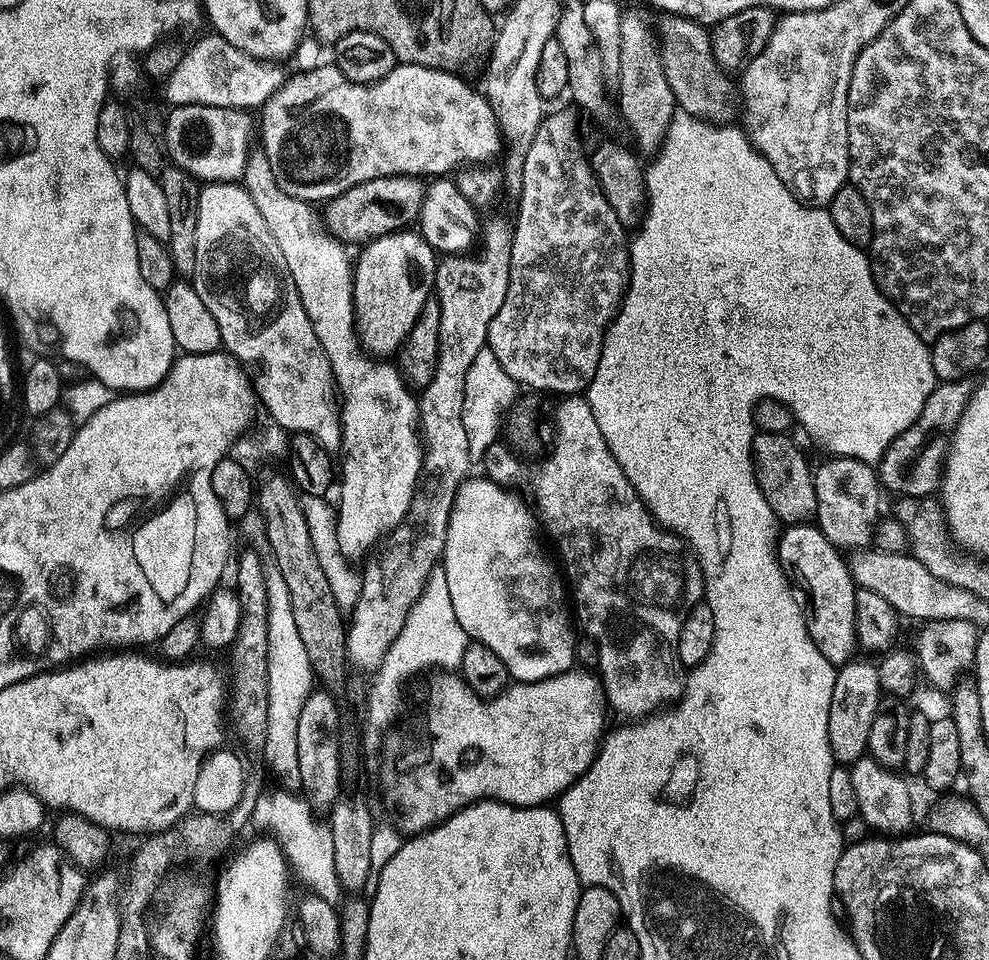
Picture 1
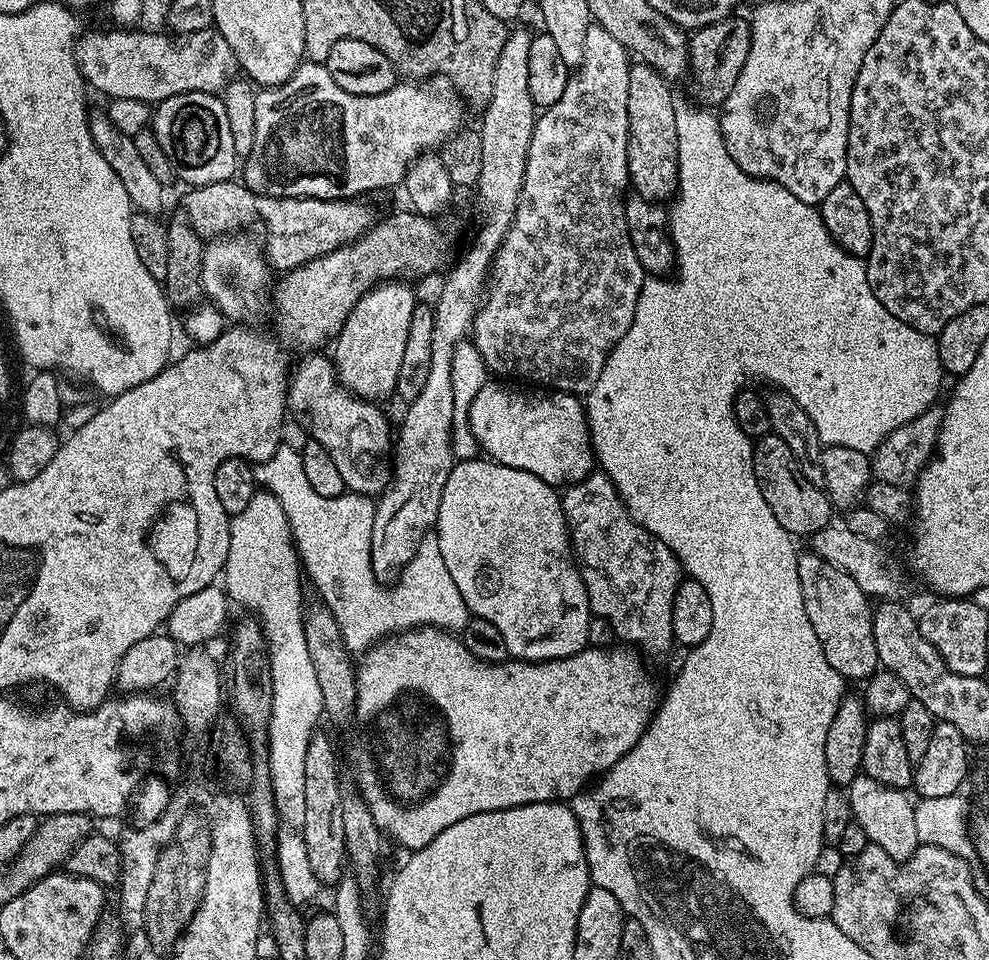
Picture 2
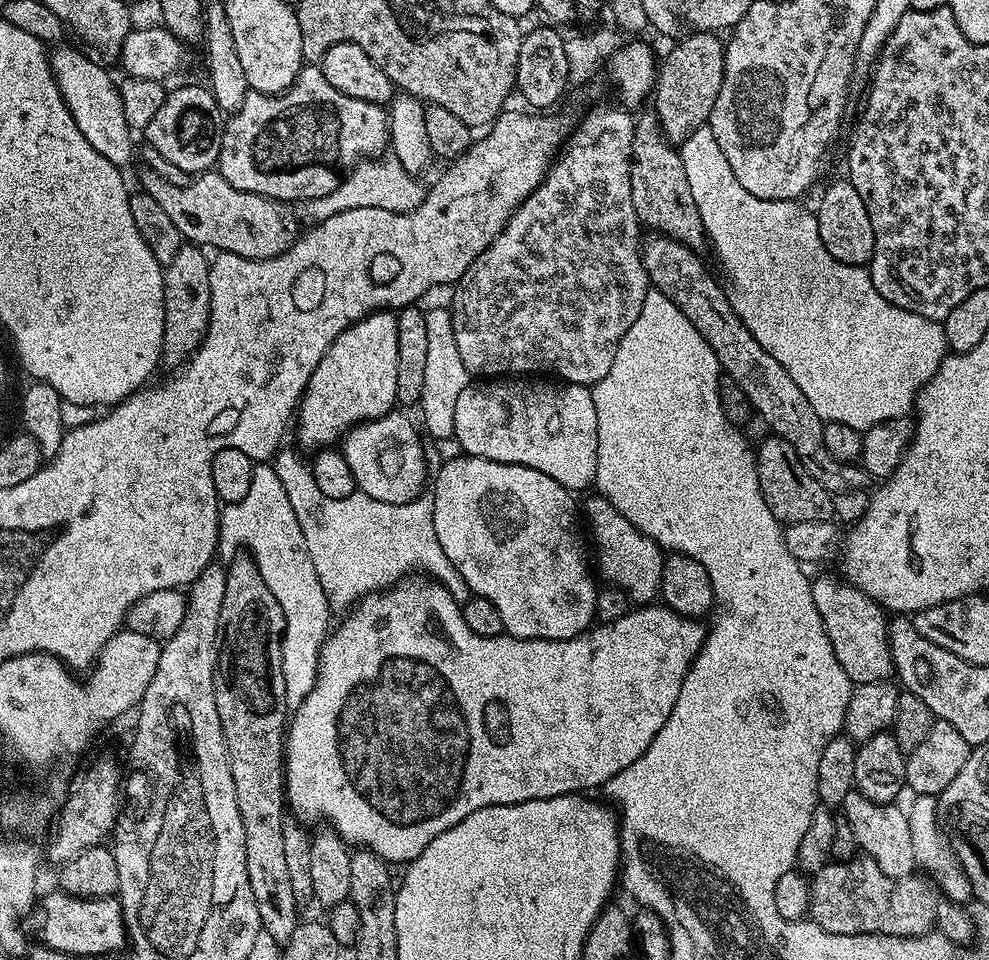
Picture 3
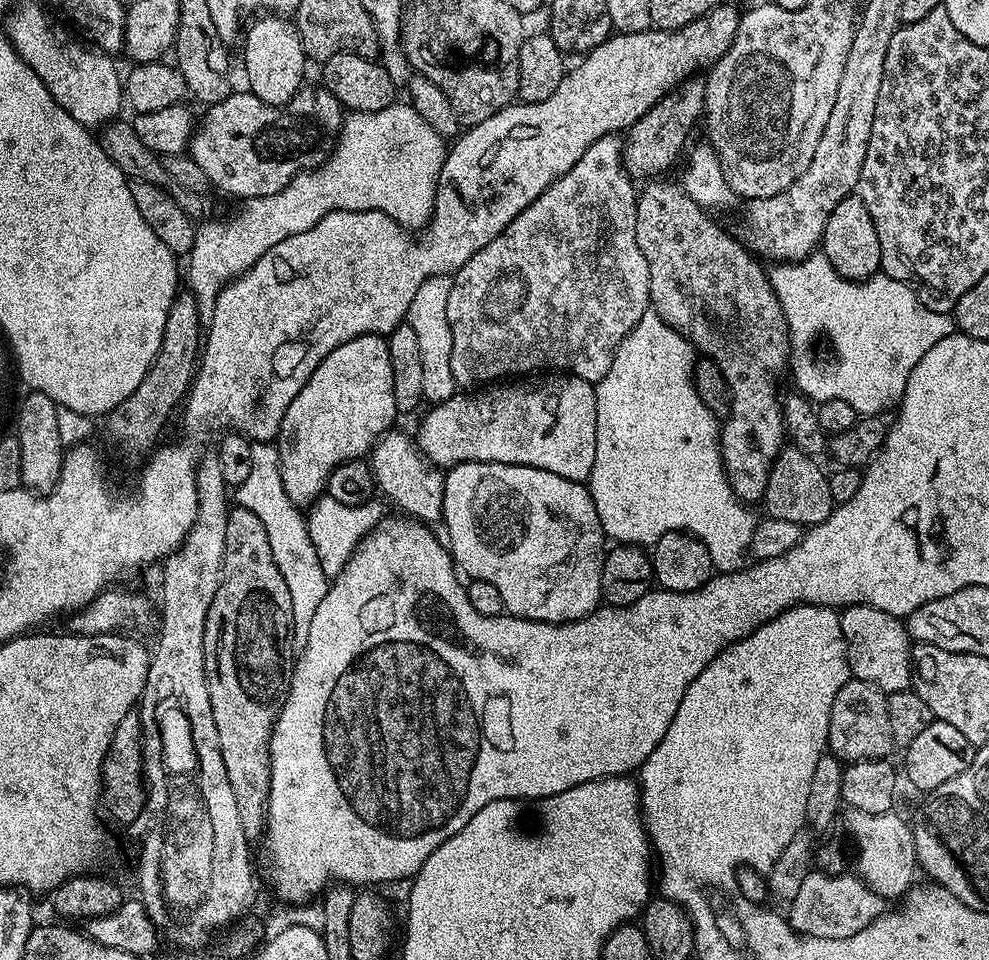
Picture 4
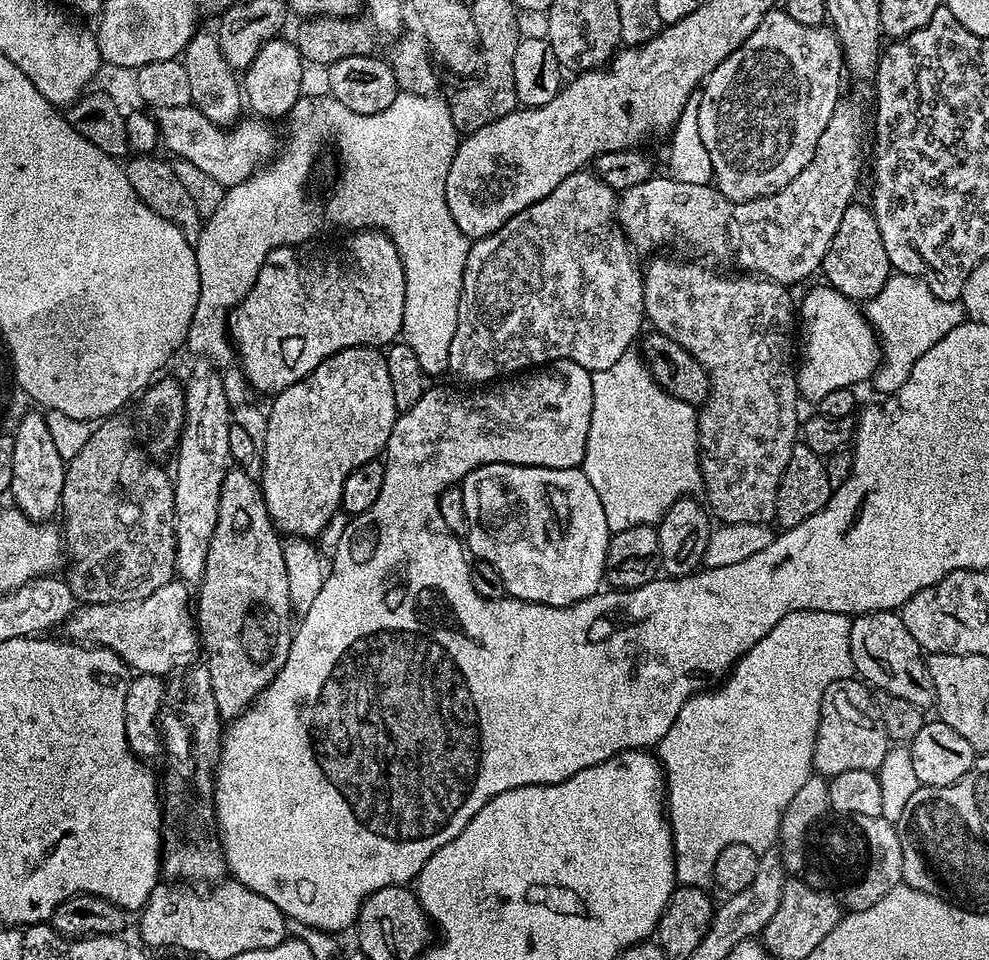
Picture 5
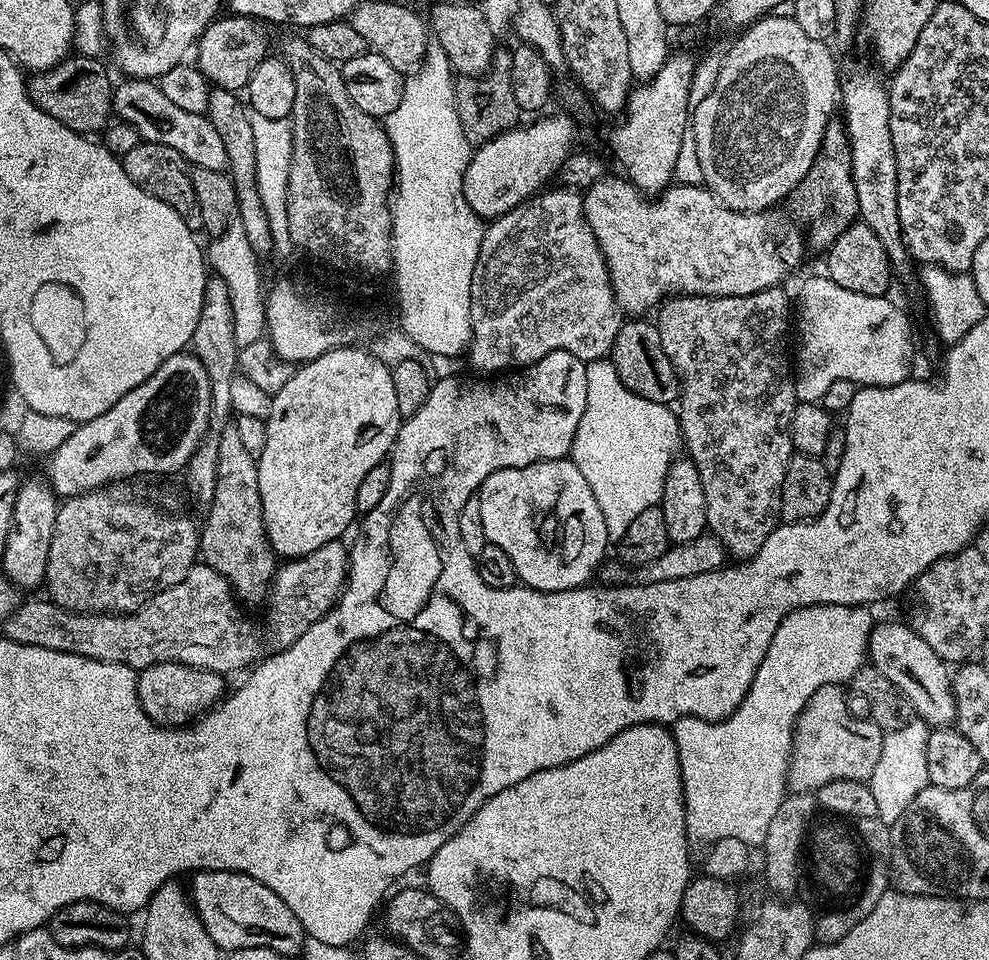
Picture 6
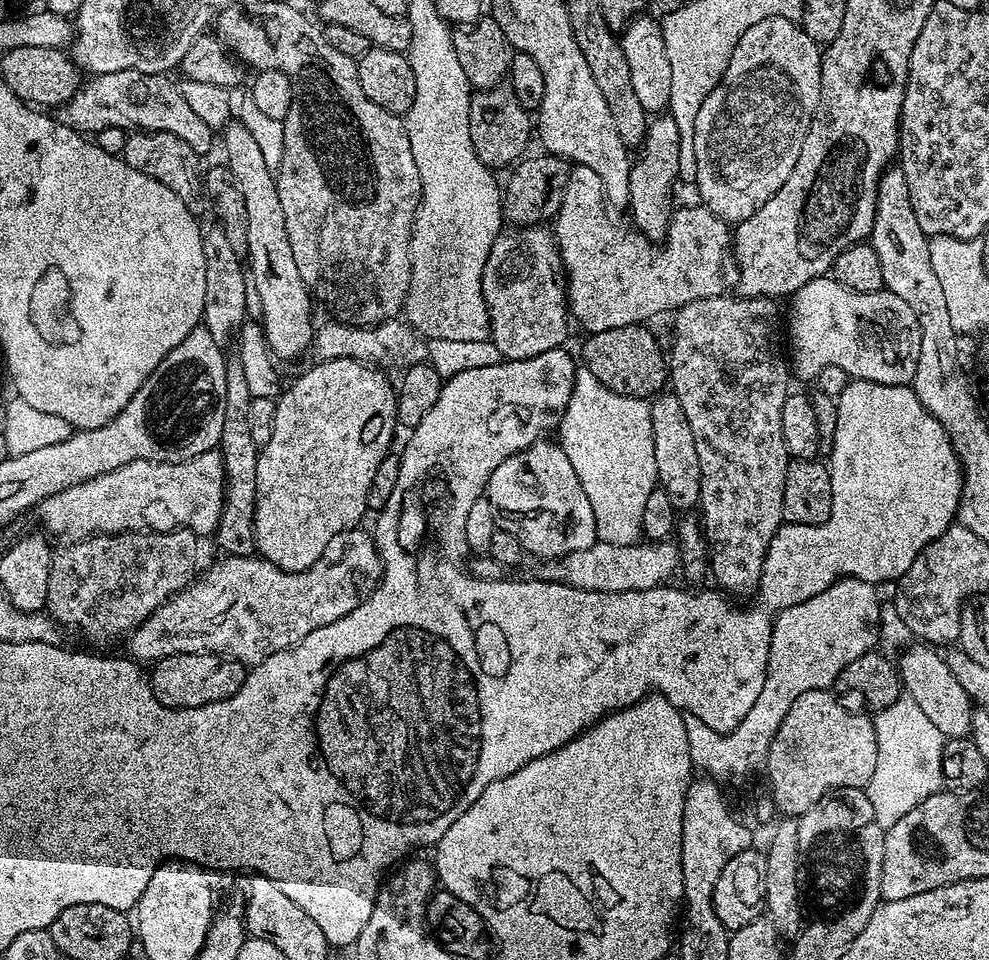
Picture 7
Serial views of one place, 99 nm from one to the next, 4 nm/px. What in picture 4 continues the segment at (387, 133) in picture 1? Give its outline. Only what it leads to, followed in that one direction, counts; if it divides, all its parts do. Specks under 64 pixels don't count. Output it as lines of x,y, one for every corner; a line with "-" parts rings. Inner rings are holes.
301,87
294,98
290,98
290,102
285,104
267,104
253,92
236,90
222,102
207,109
208,117
197,123
192,134
190,155
194,162
198,162
198,166
202,166
213,189
217,188
228,196
237,196
237,201
240,202
278,194
278,190
286,187
299,172
310,172
320,167
332,155
332,149
336,147
336,137
344,124
345,109
327,88
308,87

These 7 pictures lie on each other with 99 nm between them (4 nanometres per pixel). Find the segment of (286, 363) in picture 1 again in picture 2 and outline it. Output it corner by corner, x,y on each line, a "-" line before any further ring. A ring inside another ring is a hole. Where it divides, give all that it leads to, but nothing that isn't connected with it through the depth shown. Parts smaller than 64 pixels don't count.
229,234
219,238
212,238
204,245
202,254
202,286
204,287
205,297
210,298
211,303
228,322
244,322
247,316
252,316
260,308
260,299
264,296
264,291
269,291
270,285
274,280
273,269
268,267
267,260
264,259
264,253
259,247
247,244
244,240
236,240
235,235
-
304,354
300,361
295,361
288,377
288,412
304,428
309,428
311,439
317,440
330,453
330,459
342,474
345,489
362,496
375,497
383,493
390,484
390,472
384,468
372,468
376,459
383,452
391,453
394,448
394,428
388,425
388,420
379,412
375,403
353,396
336,378
336,370
331,359
324,354

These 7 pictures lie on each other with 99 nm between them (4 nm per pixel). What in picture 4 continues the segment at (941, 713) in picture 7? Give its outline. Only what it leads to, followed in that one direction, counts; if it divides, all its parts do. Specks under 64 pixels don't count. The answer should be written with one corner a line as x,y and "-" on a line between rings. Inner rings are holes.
851,604
840,612
842,634
848,647
851,675
879,688
881,692
897,692
912,683
912,646
905,621
865,604

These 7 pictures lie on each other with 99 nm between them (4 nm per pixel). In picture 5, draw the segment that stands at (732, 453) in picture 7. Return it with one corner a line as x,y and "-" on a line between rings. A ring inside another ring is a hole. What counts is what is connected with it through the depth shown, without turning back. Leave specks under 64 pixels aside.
656,254
651,257
652,260
643,269
642,275
644,277
644,314
647,323
651,325
655,331
660,332
664,336
668,336
673,339
678,346
682,346
682,349
686,350
696,359
702,367
705,368
705,372
709,378
709,396
708,400
702,405
698,412
698,419
696,425
698,426
698,442
700,443
700,479
702,481
702,492
703,495
708,495
706,499
707,507
710,509
711,515
715,517
720,524
766,524
771,525
776,519
776,495
778,494
778,482
782,482
782,474
786,470
786,462
790,462
790,454
792,453
792,447
798,442
798,429
802,424
802,415
796,409
796,400
798,401
798,389
796,386
796,368
794,367
794,352
792,356
792,336
791,332
794,332
794,325
797,323
798,316
794,311
794,300
792,304
792,296
785,285
774,282
773,280
766,280
763,276
755,274
735,274
736,276
723,276
720,272
711,272
708,268
703,268
700,264
691,264
688,260
675,260
672,256
664,256
668,254

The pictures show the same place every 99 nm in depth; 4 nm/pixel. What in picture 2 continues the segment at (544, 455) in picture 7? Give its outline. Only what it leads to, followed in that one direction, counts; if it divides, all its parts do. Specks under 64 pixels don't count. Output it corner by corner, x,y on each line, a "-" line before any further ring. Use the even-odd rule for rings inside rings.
477,458
474,460
456,460
450,470
450,478
446,478
446,486
442,489
442,506
438,506
438,518
434,525
434,535
438,538
438,550
442,550
442,559
454,577
458,591
465,599
469,613
477,620
492,622
495,629
502,634
508,656
517,660
561,660
578,654
589,647
587,630
592,621
592,607
588,605
586,586
580,577
578,561
572,551
572,542
568,534
568,523
564,517
564,507
560,501
561,493
553,485
542,482
534,474
526,470
518,470
514,466
497,464
491,458

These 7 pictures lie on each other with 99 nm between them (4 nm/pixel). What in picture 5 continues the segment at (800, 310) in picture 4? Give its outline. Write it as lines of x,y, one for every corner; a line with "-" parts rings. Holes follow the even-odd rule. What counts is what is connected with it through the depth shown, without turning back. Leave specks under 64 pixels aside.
899,274
889,276
879,294
867,301
866,315
882,349
882,363
876,370
874,385
883,394
897,392
906,378
910,378
914,362
918,362
918,358
922,358
922,354
926,354
934,342
946,338
954,326
966,320
963,304
954,300
939,300
925,280

